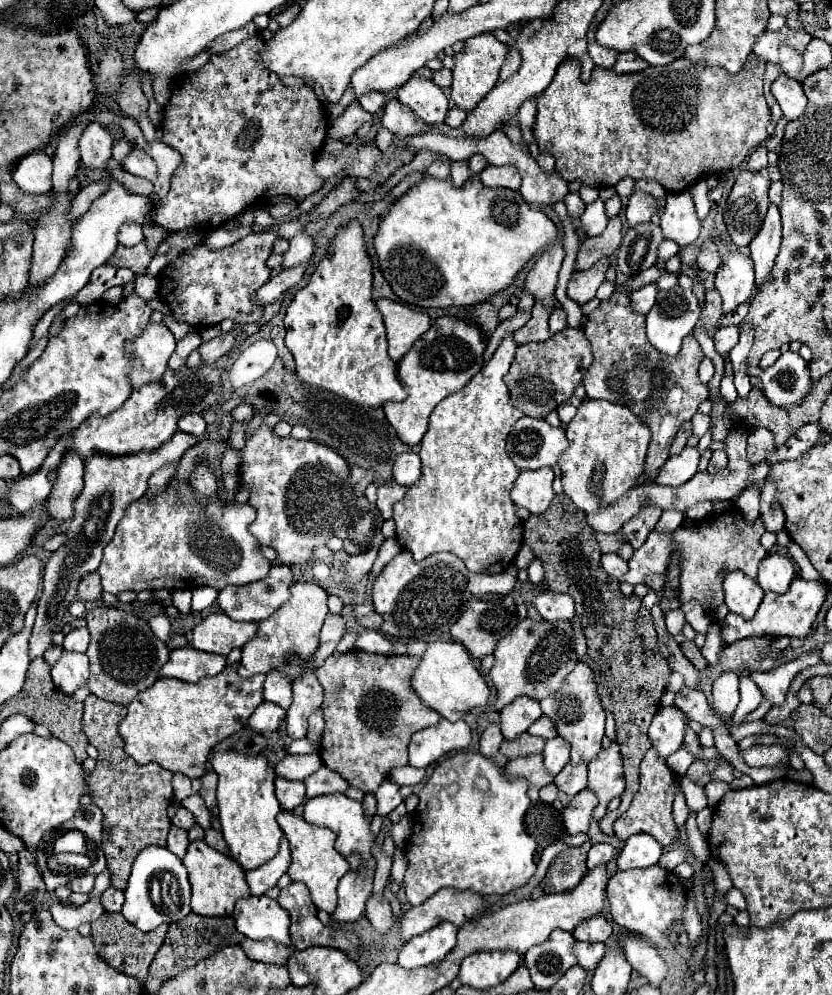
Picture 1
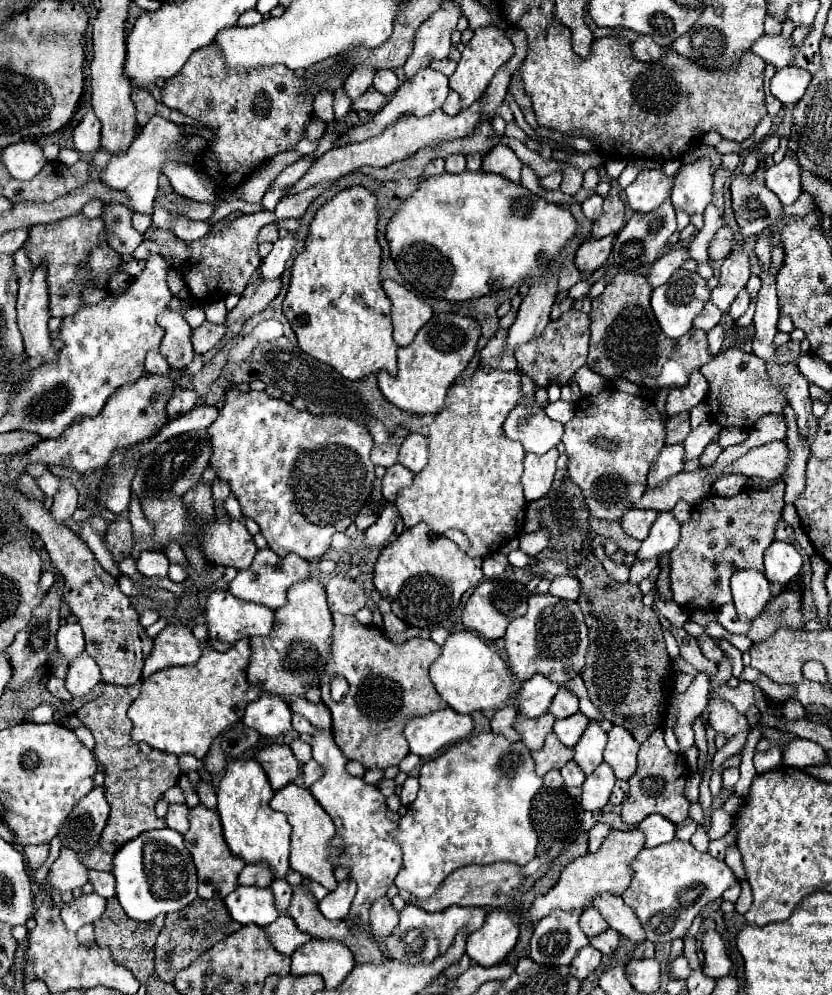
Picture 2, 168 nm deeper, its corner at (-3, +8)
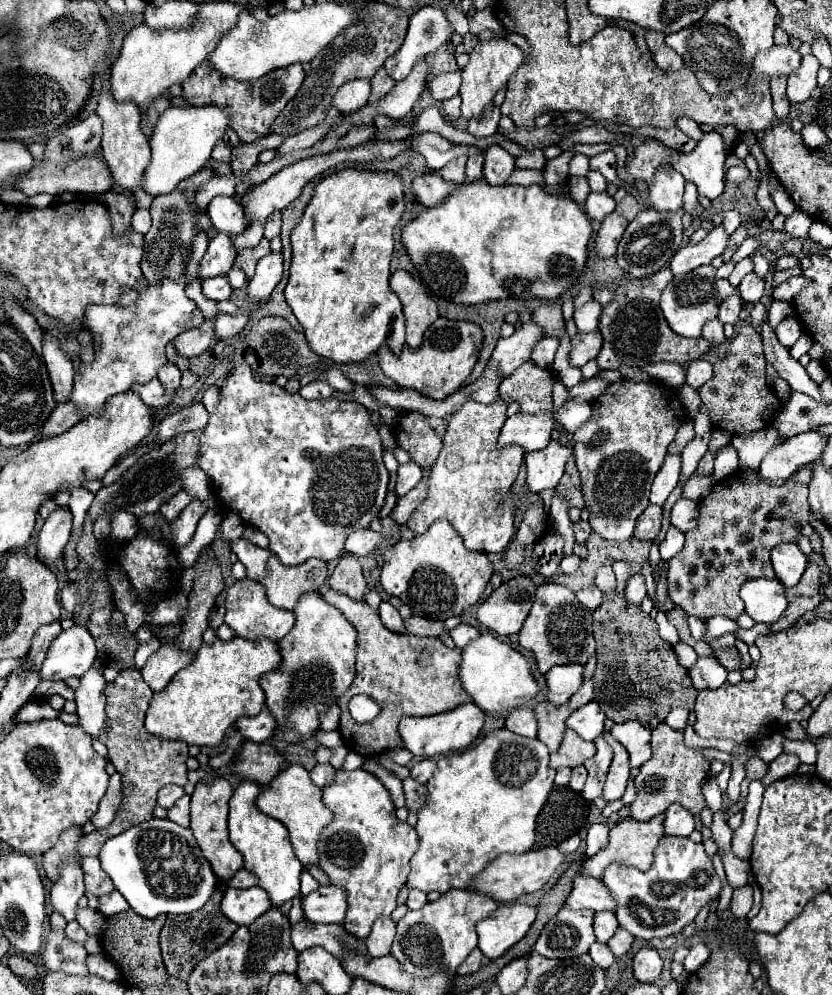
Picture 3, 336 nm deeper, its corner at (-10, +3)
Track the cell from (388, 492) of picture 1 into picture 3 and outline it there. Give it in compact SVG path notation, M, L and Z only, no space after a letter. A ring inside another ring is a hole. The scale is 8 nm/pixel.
M407 462L407 464L399 466L399 470L397 470L397 496L403 496L411 488L415 488L421 476L423 476L423 470L415 462Z

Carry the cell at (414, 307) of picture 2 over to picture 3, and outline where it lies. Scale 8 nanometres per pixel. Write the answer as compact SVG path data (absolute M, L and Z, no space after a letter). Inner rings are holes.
M407 270L393 272L389 286L403 304L403 314L407 320L407 344L411 348L417 348L423 340L423 332L439 316L437 304L427 294L425 286L419 280L415 280Z

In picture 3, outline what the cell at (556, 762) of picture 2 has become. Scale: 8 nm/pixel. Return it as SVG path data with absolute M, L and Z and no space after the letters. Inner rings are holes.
M567 730L561 748L555 754L551 754L549 766L551 768L559 768L559 766L575 768L593 756L595 756L595 742L587 742L577 732Z

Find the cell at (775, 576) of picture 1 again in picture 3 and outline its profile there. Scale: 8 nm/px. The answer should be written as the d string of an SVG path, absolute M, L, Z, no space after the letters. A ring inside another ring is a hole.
M779 544L771 550L771 562L777 578L785 588L791 588L799 582L807 566L807 556L799 550L797 544Z

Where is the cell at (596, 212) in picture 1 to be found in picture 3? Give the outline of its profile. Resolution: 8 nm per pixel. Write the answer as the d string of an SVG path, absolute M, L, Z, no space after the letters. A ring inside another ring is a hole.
M591 192L585 200L585 212L589 218L603 220L611 210L615 210L615 200L607 192Z

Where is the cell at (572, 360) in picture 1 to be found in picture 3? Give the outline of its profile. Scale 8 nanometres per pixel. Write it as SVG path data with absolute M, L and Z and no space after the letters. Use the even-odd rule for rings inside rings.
M589 332L589 334L575 334L571 338L571 364L573 366L583 366L587 364L591 358L597 358L599 350L601 350L601 332Z

